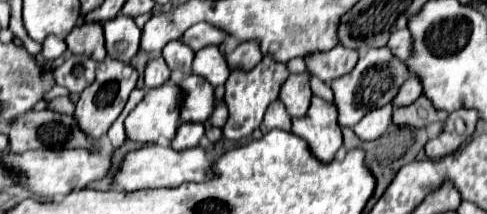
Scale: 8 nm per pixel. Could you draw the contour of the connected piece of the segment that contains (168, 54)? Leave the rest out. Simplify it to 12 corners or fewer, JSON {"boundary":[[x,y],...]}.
{"boundary":[[182,41],[168,43],[162,59],[178,81],[192,73],[194,51]]}

